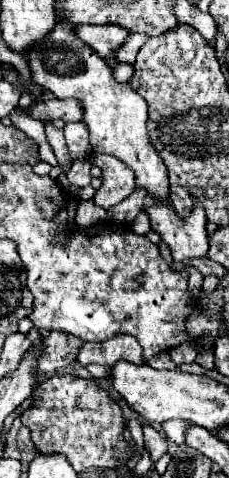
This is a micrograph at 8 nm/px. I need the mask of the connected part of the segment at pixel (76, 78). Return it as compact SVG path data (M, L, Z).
M65 17L57 19L57 25L51 33L47 33L47 37L31 45L31 49L25 53L25 59L37 85L51 91L57 99L73 97L81 101L91 147L99 153L109 153L121 159L135 171L137 187L149 189L155 201L169 203L167 169L159 153L153 149L147 133L147 101L129 83L119 83L113 77L111 63L87 47L75 35L75 27L65 21Z

